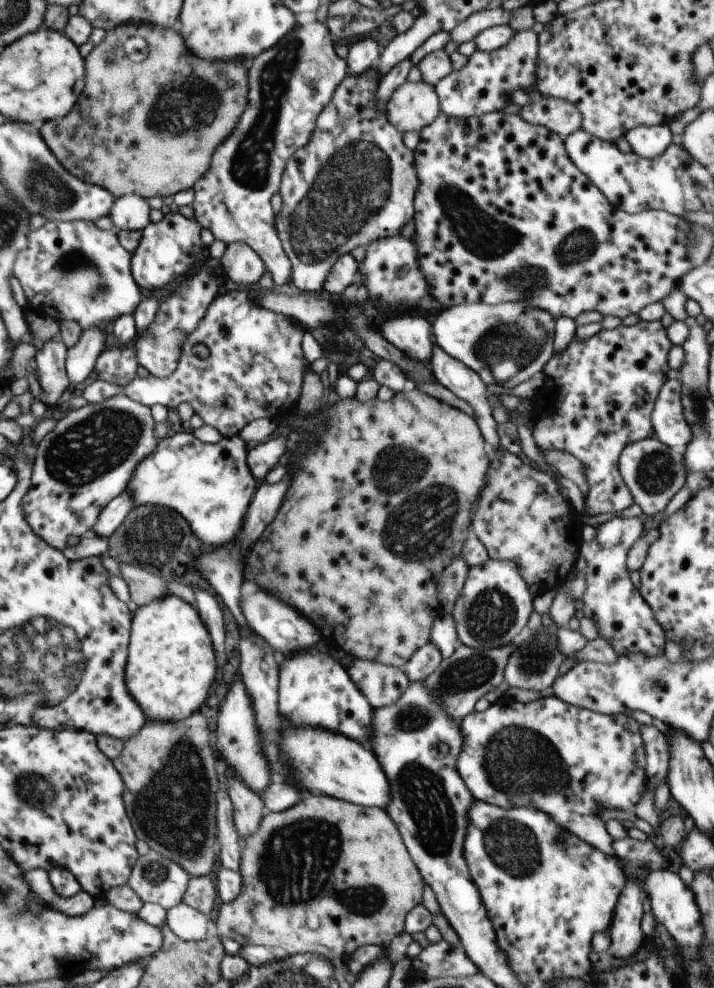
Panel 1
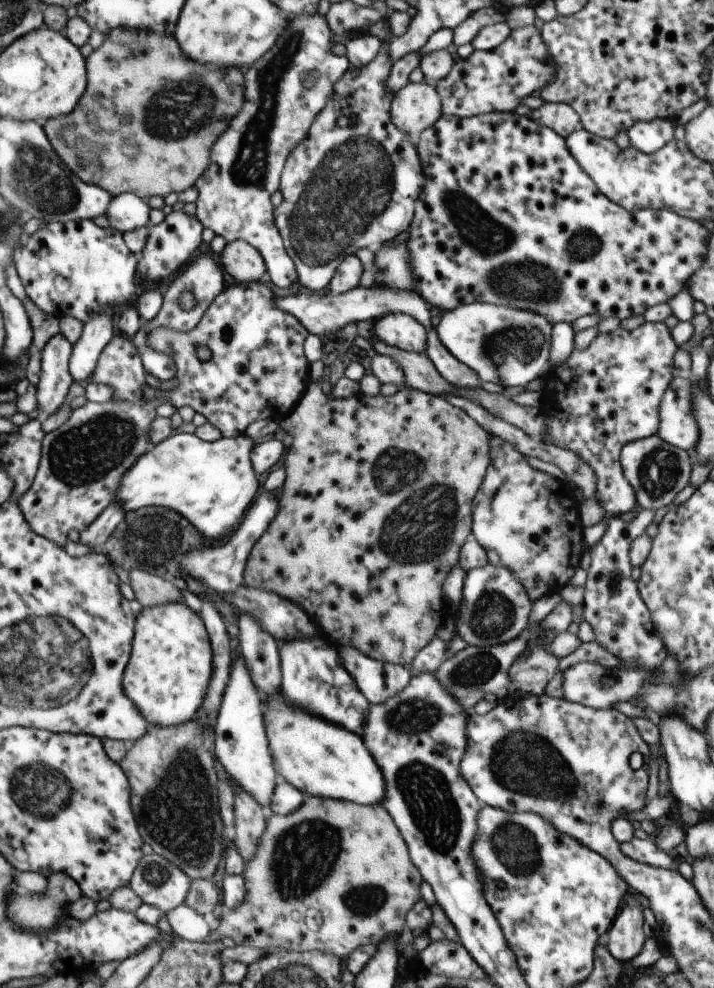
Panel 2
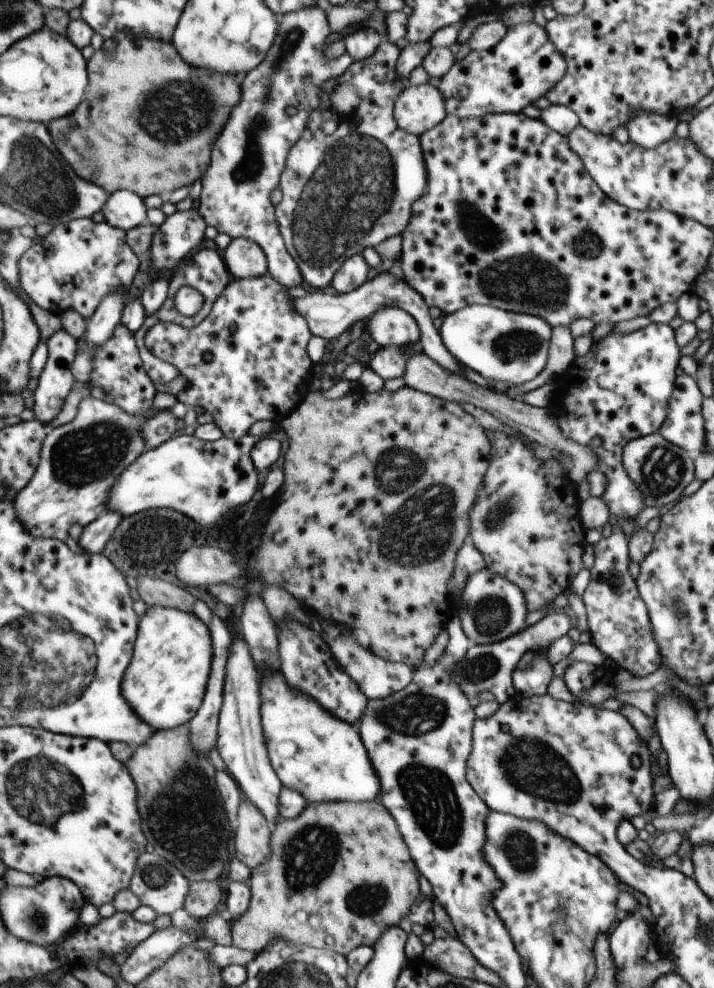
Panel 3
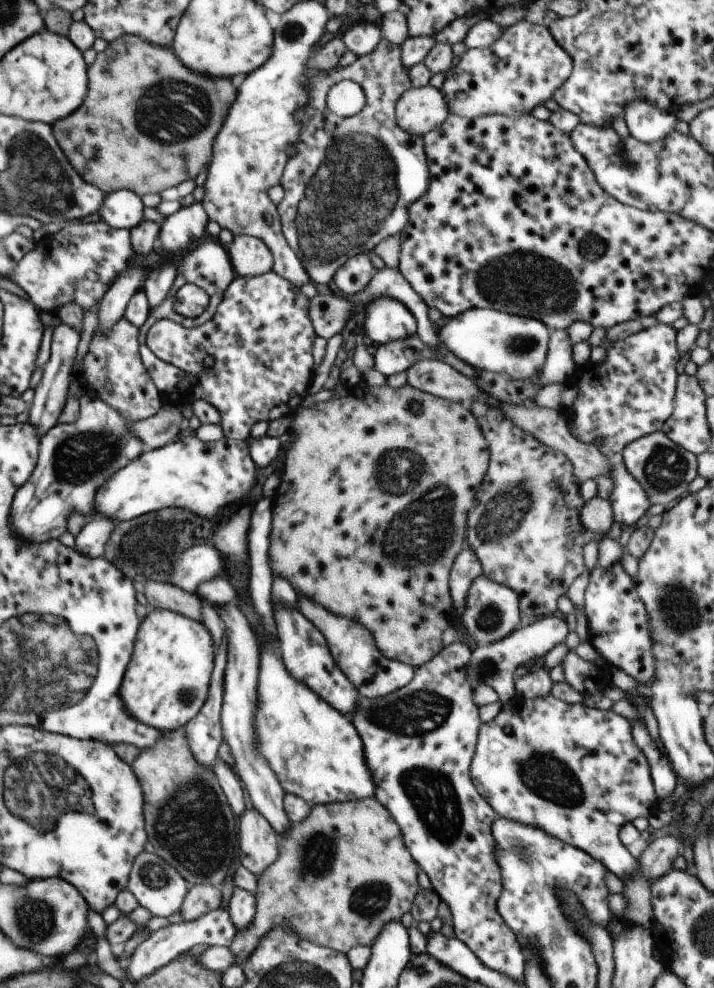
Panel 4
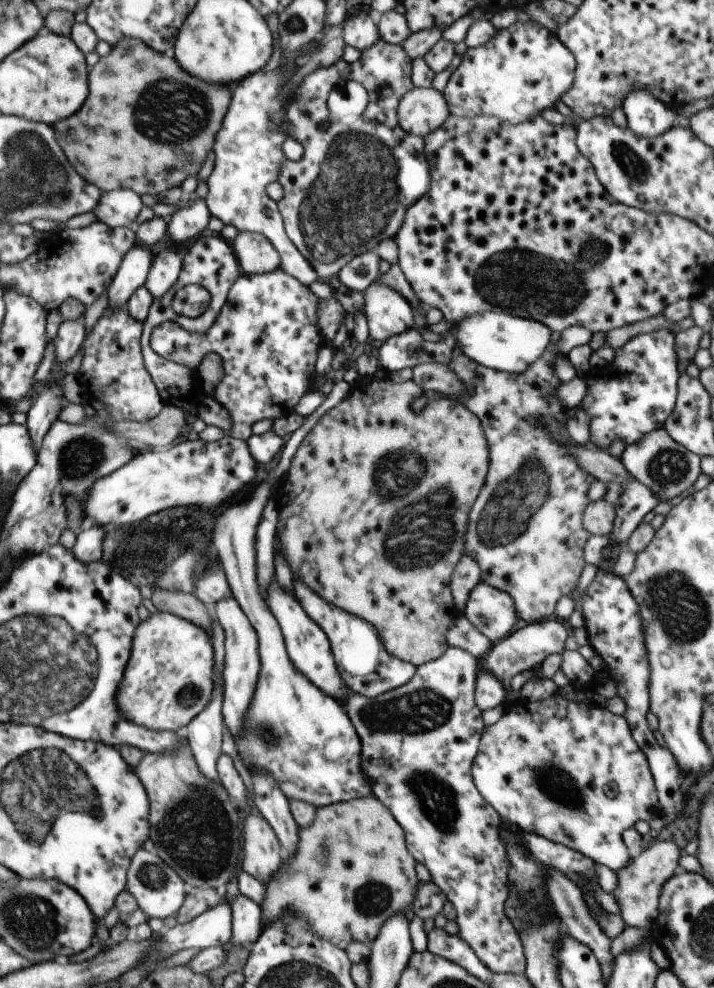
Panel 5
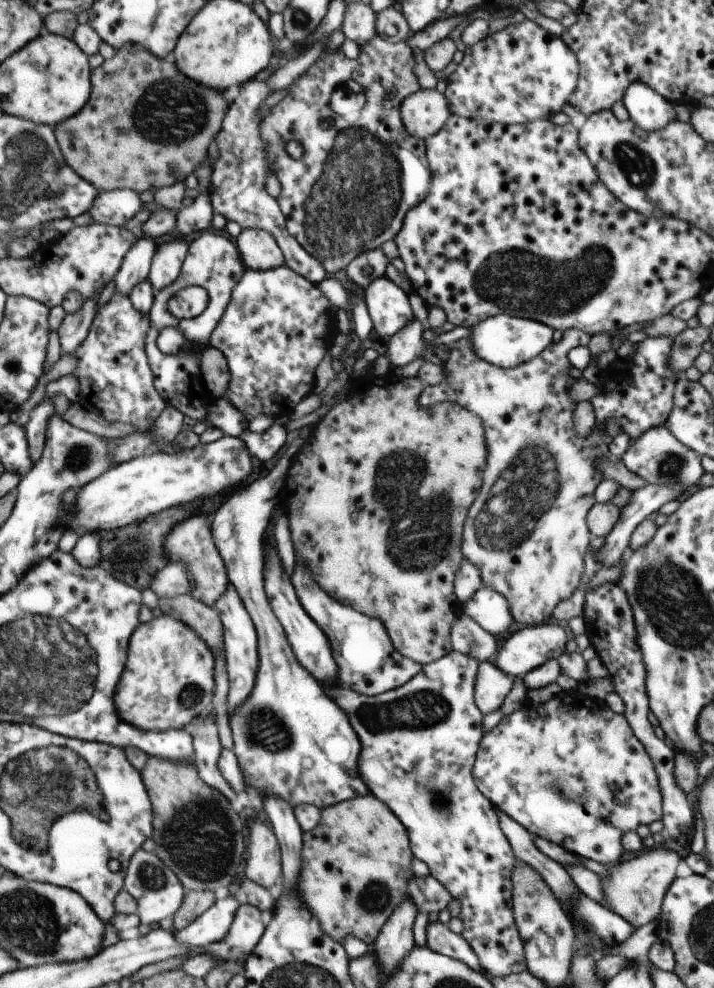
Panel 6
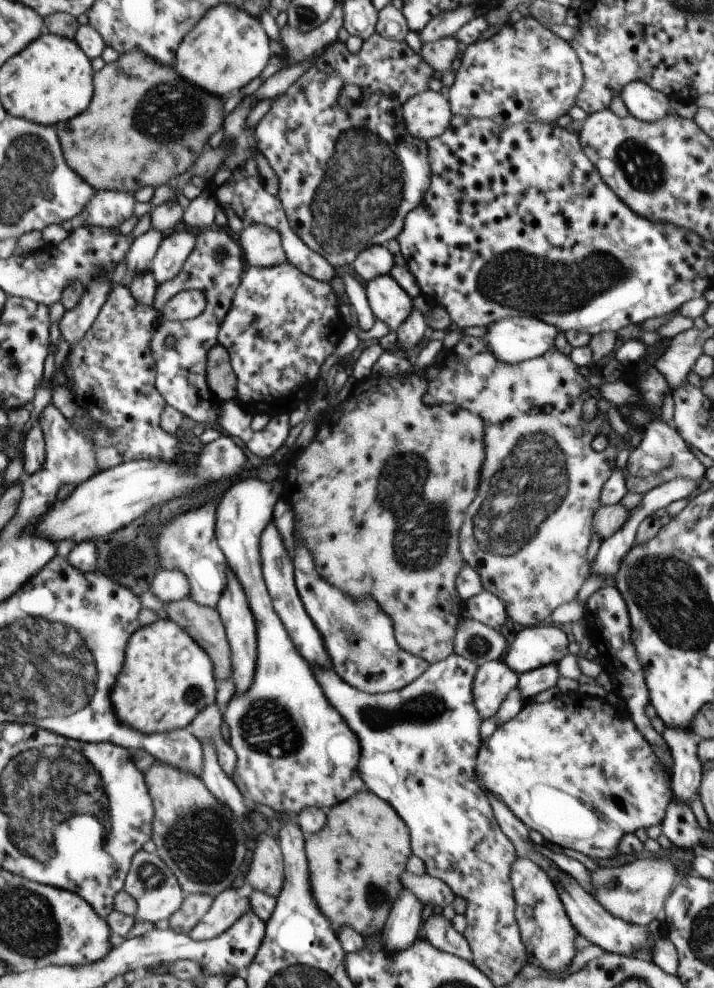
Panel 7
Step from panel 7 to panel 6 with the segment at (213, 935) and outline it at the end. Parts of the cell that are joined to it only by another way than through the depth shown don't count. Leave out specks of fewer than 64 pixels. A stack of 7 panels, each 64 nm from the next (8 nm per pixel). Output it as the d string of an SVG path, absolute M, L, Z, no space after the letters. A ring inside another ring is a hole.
M234 895L227 896L226 899L221 898L203 912L194 923L175 931L175 937L193 948L220 942L230 930L240 905Z

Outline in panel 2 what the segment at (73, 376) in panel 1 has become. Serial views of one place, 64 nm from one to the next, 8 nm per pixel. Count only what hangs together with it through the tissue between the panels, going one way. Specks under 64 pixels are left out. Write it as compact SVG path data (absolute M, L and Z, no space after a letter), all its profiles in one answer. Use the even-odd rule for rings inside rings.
M104 307L103 314L84 324L80 338L73 344L69 360L69 371L75 381L89 380L88 376L91 376L102 349L112 340L115 312L112 307Z

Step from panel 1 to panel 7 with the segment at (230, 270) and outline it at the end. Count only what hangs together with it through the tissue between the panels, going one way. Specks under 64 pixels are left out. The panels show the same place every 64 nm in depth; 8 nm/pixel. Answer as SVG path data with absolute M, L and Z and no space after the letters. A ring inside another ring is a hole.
M252 223L241 230L240 236L240 246L243 248L248 266L273 267L287 262L281 234L273 228Z

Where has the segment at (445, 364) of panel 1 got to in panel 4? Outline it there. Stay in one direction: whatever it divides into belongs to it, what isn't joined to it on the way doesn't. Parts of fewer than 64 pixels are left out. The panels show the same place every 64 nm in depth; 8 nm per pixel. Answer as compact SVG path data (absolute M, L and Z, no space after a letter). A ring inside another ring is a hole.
M385 267L377 271L372 277L372 280L368 283L368 286L361 293L355 294L350 300L339 298L333 294L319 294L311 298L309 302L309 317L313 322L313 327L317 336L321 336L328 340L335 334L341 333L342 328L344 328L348 322L350 313L354 310L354 306L364 307L366 310L367 306L373 303L375 298L381 296L389 296L398 299L406 308L410 309L410 312L417 320L417 333L426 344L436 346L440 342L437 335L437 328L430 318L430 307L420 298L420 295L412 286L410 286L410 283L399 271L399 267Z

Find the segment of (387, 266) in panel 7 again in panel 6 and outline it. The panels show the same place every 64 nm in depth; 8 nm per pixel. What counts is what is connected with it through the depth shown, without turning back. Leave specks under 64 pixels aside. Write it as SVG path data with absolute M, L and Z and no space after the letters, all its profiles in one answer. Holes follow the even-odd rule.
M370 249L358 253L345 269L349 280L365 289L374 279L385 276L388 263L382 249Z

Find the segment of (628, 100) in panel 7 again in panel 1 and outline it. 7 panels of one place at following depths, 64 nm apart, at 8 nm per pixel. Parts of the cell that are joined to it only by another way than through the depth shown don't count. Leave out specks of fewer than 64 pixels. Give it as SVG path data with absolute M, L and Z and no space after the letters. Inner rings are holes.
M667 123L659 125L638 125L625 134L631 150L647 159L656 158L672 143L672 132Z

